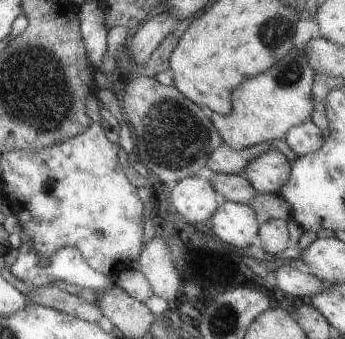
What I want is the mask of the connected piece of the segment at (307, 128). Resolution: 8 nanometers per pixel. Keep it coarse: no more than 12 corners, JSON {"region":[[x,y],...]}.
{"region":[[307,119],[282,139],[296,159],[315,152],[324,132]]}

